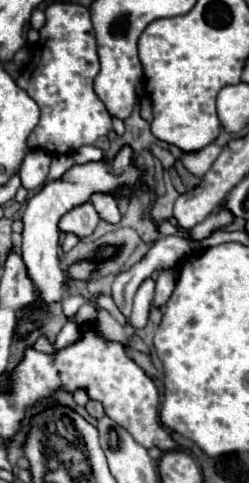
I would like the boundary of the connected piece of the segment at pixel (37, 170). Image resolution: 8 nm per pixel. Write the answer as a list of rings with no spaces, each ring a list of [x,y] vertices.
[[[29,150],[19,168],[23,188],[27,190],[39,188],[47,180],[49,164],[51,164],[51,156],[45,150]]]

